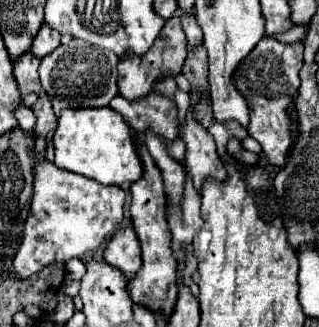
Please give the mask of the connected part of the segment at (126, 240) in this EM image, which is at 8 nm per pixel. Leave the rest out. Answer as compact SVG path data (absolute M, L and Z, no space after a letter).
M131 226L117 230L115 236L111 236L111 240L107 242L103 258L111 266L119 268L125 276L135 274L141 268L141 248L135 230Z

